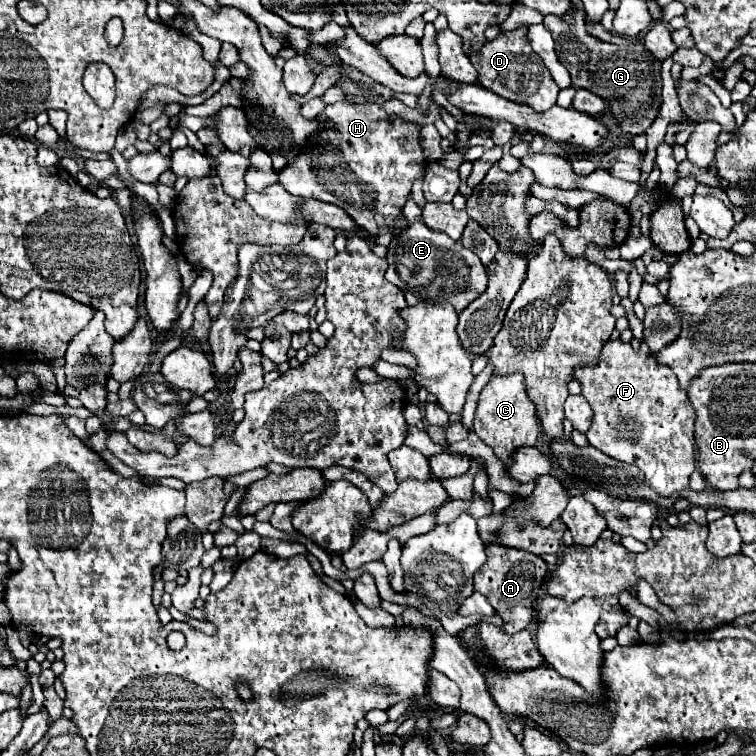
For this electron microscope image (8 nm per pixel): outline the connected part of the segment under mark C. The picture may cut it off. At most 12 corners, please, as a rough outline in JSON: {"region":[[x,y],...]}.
{"region":[[521,373],[491,377],[473,431],[507,467],[539,421]]}

